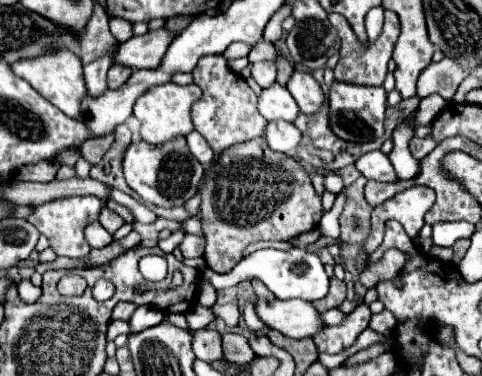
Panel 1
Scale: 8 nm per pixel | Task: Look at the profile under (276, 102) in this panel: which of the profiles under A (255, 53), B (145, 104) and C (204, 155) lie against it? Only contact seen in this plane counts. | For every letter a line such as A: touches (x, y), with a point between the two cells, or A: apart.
A: apart
B: apart
C: apart

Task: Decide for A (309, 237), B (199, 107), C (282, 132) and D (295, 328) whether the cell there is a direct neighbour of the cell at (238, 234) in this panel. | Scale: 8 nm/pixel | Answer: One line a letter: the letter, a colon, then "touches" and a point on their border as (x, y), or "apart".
A: touches (302, 233)
B: touches (236, 144)
C: touches (271, 148)
D: apart

